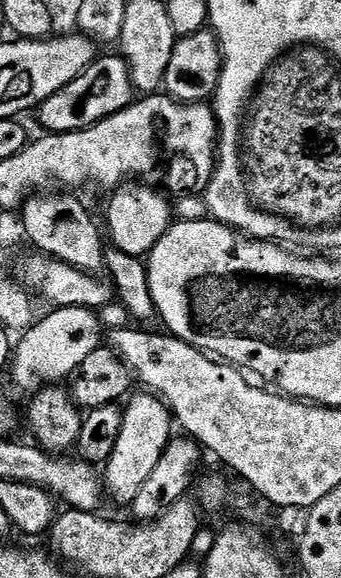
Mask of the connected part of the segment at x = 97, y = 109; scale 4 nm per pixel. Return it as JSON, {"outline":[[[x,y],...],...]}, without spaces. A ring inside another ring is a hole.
{"outline":[[[98,57],[71,84],[55,92],[36,107],[35,115],[41,121],[42,131],[50,134],[70,134],[76,130],[86,130],[104,118],[114,116],[120,110],[128,108],[135,101],[133,81],[129,79],[129,69],[124,58]]]}

